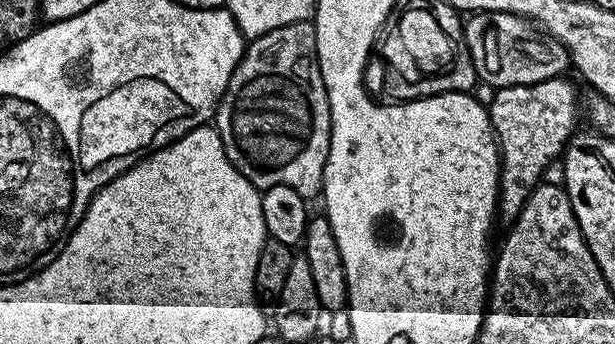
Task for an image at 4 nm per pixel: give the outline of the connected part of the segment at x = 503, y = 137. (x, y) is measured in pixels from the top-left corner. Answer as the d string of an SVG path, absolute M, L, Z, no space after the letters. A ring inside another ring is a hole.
M566 76L554 77L536 85L518 85L495 91L495 98L489 106L489 112L495 139L499 142L499 160L501 162L497 209L502 216L504 213L507 219L513 219L523 210L531 192L534 191L536 185L542 182L545 167L552 161L562 158L567 142L576 132L575 105L577 109L577 97L575 101L575 89L567 80Z

